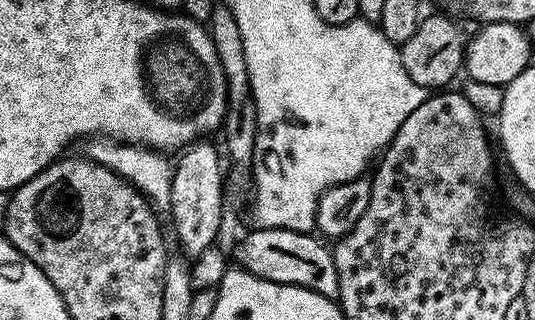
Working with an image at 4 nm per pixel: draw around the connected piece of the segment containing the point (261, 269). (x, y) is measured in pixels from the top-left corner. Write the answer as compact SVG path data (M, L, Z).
M252 228L252 231L236 246L234 262L241 270L248 270L262 280L270 280L287 286L301 286L333 300L339 299L338 268L329 247L324 247L315 233L294 232L286 228Z

